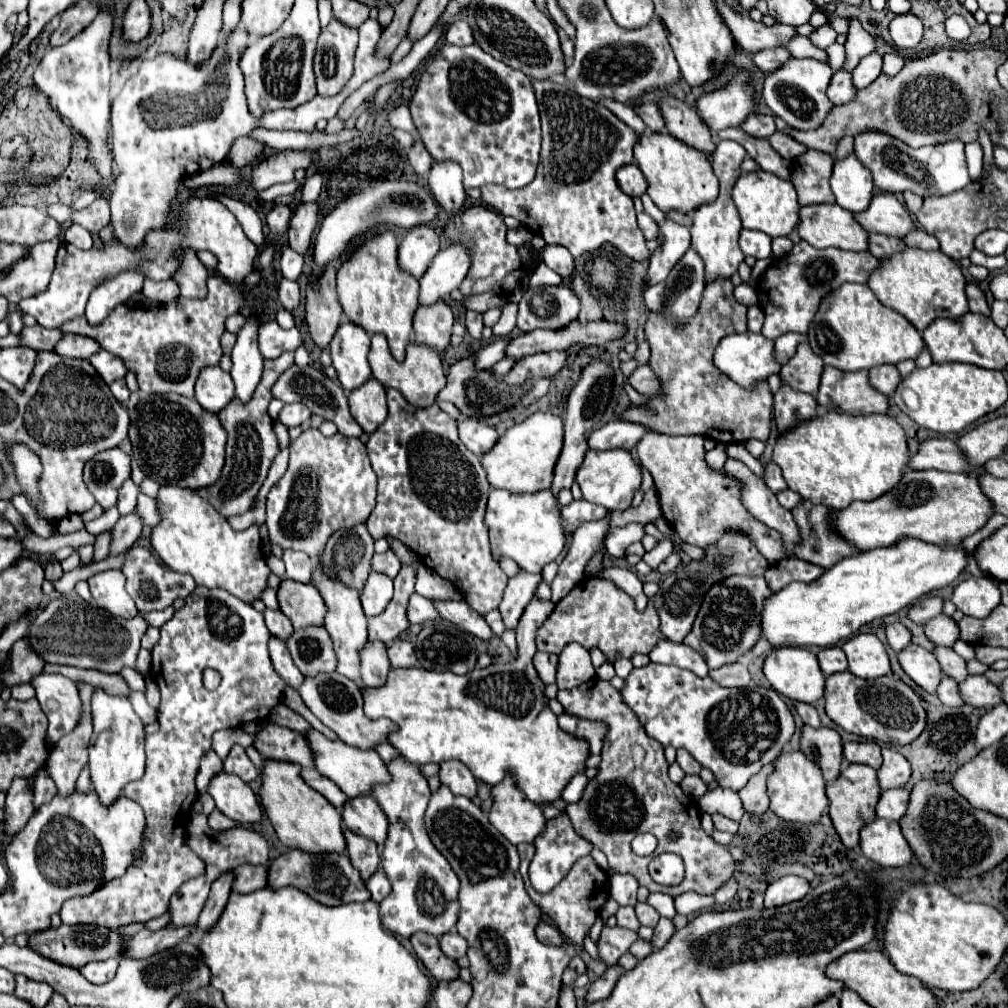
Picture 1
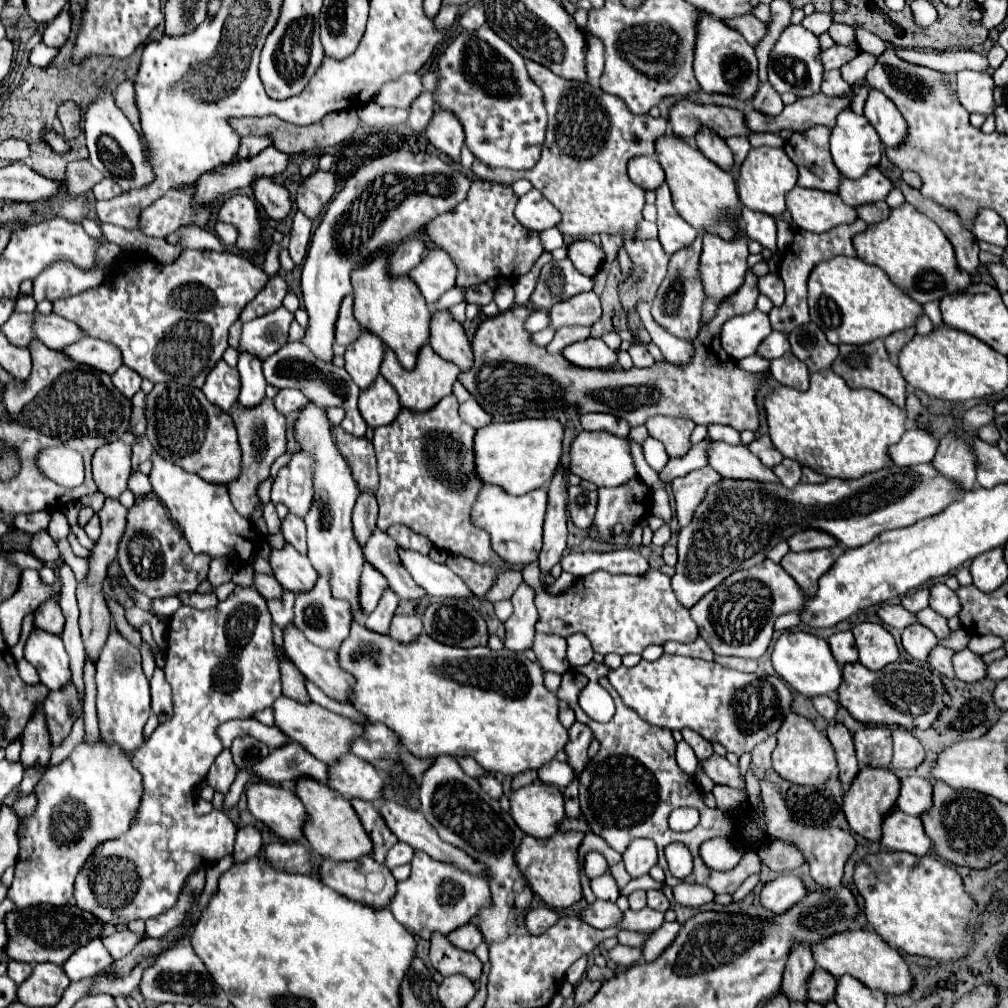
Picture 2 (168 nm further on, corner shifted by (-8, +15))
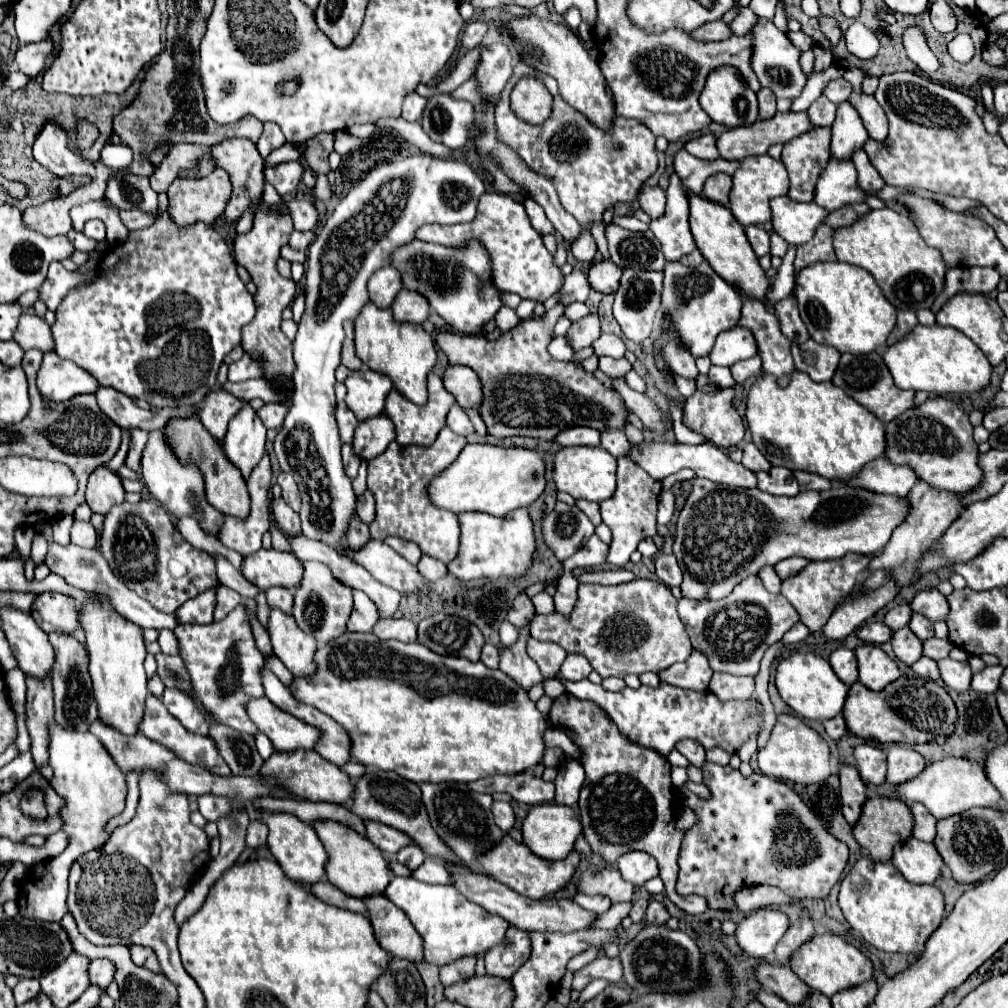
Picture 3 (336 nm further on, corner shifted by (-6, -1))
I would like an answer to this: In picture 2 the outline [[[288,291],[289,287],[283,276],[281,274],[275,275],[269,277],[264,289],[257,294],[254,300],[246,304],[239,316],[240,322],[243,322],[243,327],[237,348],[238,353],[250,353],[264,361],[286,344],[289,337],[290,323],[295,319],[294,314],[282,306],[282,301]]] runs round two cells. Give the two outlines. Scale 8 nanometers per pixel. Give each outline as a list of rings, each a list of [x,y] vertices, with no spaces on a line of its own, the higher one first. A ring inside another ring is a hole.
[[[281,274],[269,277],[264,289],[242,309],[239,316],[240,322],[246,323],[277,310],[288,291],[288,284]]]
[[[281,305],[273,312],[243,323],[238,353],[246,352],[266,360],[286,344],[294,319],[294,314]]]

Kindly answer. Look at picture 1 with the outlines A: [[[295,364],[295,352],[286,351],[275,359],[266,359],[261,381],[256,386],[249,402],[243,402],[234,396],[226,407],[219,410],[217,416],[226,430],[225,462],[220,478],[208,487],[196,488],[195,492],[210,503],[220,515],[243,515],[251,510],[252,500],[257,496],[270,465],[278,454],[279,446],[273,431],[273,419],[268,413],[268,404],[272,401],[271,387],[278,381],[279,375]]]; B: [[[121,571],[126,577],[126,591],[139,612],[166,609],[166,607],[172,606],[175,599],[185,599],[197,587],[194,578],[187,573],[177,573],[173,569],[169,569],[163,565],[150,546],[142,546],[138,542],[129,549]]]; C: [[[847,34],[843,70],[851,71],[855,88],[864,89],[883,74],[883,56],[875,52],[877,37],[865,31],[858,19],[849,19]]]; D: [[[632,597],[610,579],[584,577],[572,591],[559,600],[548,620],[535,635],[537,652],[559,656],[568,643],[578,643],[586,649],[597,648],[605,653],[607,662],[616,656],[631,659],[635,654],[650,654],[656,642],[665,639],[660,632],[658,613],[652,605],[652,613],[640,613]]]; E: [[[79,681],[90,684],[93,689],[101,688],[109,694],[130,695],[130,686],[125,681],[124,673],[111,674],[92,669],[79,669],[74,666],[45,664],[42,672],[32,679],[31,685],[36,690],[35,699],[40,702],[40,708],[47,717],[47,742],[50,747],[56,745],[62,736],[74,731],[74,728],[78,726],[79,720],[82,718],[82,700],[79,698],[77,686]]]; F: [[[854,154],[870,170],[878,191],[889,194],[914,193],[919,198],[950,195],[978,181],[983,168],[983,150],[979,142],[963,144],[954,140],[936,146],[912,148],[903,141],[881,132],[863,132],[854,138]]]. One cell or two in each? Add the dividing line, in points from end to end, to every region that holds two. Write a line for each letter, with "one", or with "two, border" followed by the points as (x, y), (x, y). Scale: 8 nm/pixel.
A: one
B: one
C: two, border (874, 52), (866, 54), (851, 71)
D: one
E: two, border (40, 672), (63, 674), (76, 684)
F: two, border (965, 144), (966, 167), (969, 177), (973, 181)

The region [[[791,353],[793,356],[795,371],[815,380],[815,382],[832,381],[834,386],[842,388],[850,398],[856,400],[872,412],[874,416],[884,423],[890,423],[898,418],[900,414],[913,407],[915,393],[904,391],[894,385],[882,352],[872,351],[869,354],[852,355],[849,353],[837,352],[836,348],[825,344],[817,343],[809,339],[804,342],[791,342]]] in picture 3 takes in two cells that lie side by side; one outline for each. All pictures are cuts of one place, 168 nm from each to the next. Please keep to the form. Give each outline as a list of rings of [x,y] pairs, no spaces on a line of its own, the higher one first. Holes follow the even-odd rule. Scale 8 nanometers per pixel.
[[[812,339],[791,342],[791,353],[795,371],[802,372],[815,382],[831,381],[841,357],[836,348]]]
[[[872,351],[869,354],[852,355],[841,353],[837,370],[832,377],[832,384],[837,388],[842,388],[850,398],[856,400],[872,412],[874,416],[884,423],[890,423],[898,418],[900,414],[913,407],[915,393],[913,391],[904,391],[894,385],[886,363],[882,357],[882,352]]]

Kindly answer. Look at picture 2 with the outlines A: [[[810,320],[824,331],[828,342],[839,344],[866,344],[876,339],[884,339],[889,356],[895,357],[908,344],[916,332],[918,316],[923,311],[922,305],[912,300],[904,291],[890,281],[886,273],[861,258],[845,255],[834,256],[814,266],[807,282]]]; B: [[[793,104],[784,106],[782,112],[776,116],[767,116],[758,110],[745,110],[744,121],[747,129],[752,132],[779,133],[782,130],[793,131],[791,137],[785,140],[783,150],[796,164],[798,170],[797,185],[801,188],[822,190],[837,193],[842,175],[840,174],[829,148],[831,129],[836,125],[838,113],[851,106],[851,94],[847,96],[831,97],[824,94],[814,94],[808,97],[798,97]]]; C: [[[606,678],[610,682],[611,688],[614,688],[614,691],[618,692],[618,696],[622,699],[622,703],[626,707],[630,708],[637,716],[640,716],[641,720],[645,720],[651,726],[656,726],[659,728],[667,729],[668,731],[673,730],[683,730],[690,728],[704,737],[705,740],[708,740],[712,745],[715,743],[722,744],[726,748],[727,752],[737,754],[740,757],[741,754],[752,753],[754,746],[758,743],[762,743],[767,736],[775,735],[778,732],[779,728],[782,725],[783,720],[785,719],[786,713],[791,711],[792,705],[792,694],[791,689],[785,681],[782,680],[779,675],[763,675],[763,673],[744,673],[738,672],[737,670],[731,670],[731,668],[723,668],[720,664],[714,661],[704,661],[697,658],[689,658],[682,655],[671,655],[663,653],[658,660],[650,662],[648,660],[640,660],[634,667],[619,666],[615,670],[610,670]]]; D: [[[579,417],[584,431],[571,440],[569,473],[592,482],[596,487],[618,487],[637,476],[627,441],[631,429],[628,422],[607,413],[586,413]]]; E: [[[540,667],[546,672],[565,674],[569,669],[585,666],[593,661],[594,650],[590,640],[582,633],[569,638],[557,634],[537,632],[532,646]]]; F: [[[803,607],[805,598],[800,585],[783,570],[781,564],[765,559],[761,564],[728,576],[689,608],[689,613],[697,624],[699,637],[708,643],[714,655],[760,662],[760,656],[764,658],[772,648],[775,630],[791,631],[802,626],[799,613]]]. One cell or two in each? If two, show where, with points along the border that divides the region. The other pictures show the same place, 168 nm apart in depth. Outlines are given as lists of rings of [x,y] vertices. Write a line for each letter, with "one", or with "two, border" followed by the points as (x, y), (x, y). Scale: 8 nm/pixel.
A: two, border (915, 325), (894, 331), (884, 339)
B: two, border (830, 129), (823, 124), (817, 124), (803, 131), (793, 132)
C: one
D: two, border (584, 431), (602, 430), (626, 439)
E: two, border (566, 639), (566, 658), (571, 668)
F: two, border (798, 613), (794, 611), (782, 613), (774, 621), (773, 627), (775, 629)

